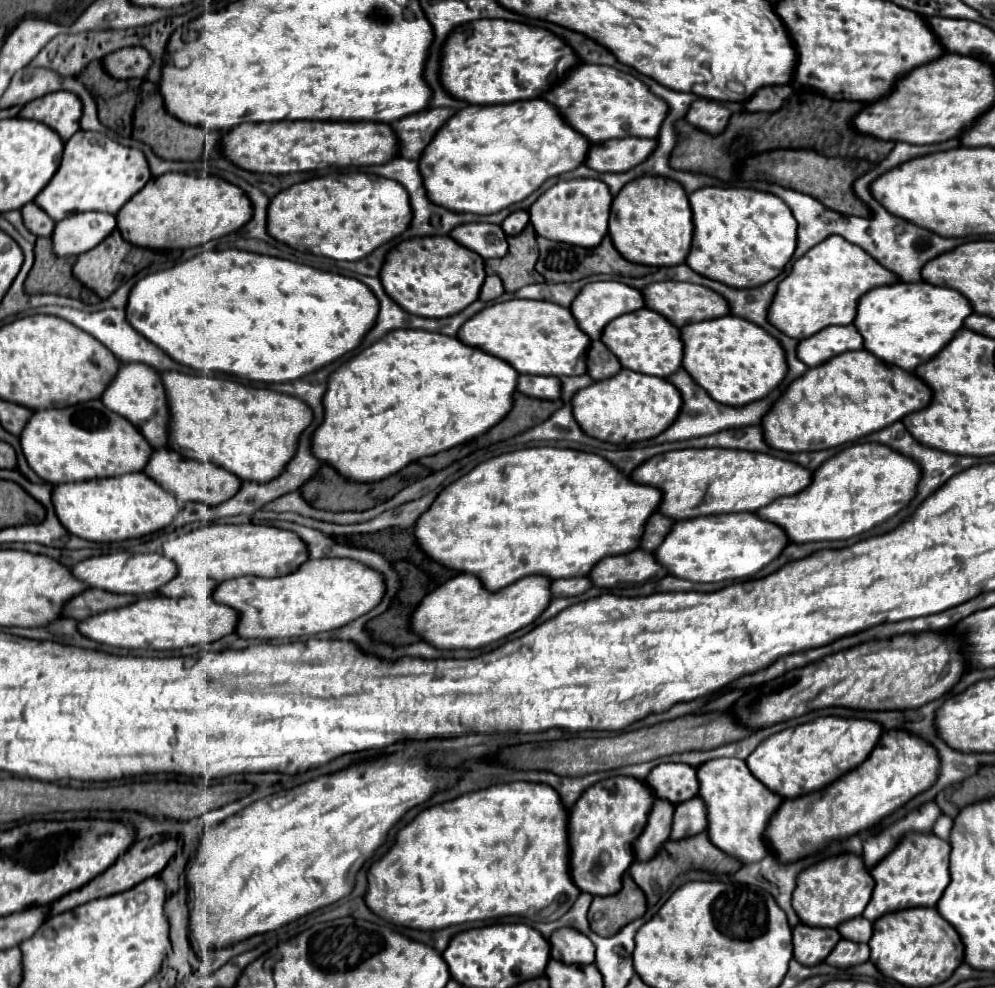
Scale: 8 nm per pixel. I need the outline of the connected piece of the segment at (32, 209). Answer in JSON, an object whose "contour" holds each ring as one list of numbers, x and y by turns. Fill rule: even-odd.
{"contour":[[32,201,26,203,22,207,22,217,24,217,24,225,34,233,34,235,42,235,42,237,50,237,54,231,54,221]]}

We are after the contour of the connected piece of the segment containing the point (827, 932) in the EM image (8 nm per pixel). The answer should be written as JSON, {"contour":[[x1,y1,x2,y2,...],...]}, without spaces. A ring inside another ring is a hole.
{"contour":[[800,923,794,927,794,959,802,965,822,963,838,941,840,935,836,929,820,929]]}

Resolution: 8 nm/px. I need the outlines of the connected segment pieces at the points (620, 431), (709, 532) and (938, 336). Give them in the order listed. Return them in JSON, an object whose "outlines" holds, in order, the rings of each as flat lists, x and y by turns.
{"outlines":[[[622,369,614,377,596,381,572,397,572,415,580,429,588,437,616,445,628,445,660,435,678,417,680,407,682,397,678,395,678,389,670,387,666,379,648,377,630,369]],[[754,513,708,515,674,523,670,535,666,535,662,545,654,551,654,557,668,575,694,583,718,583,754,575,778,557,786,543,788,539,780,527,758,519]],[[898,281,894,285,884,285,870,289,862,295,854,327,864,339,864,349,876,355,888,365,896,365,906,371,914,371,918,365,932,359,958,329,962,329,964,319,972,313,968,299,948,287]]]}

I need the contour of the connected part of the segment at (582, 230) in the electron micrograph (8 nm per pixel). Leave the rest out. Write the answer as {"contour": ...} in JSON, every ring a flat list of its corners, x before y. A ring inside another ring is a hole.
{"contour":[[598,179,558,181,546,193,542,193,536,199,536,203,530,207,530,223,534,225,536,233,546,239,592,249,602,241,602,237,608,231,610,203,612,203,612,195,606,183]]}

